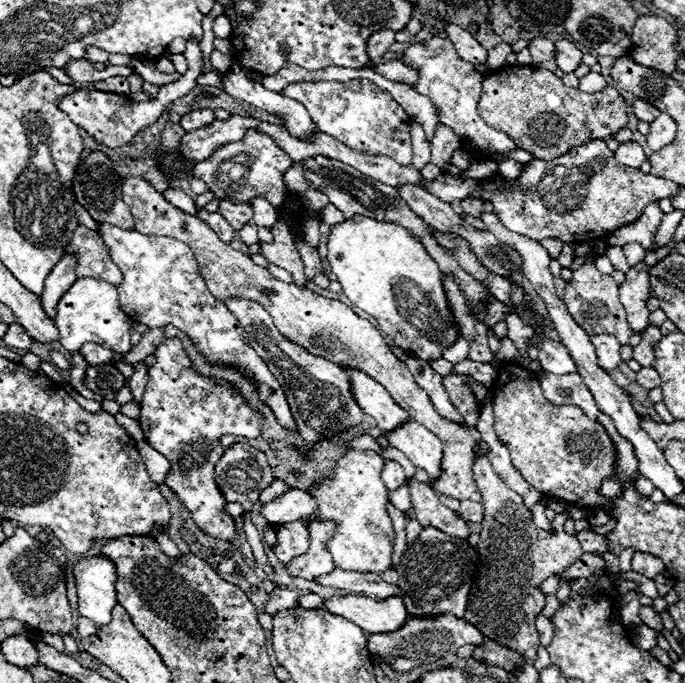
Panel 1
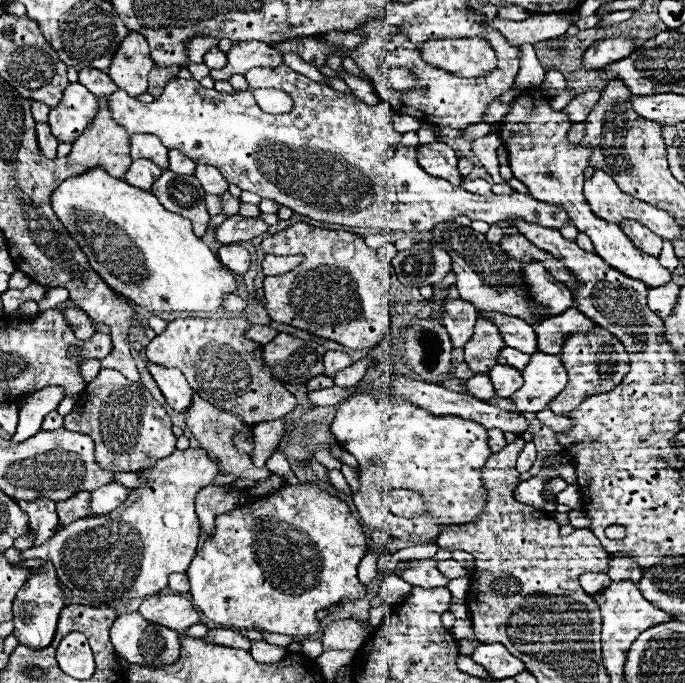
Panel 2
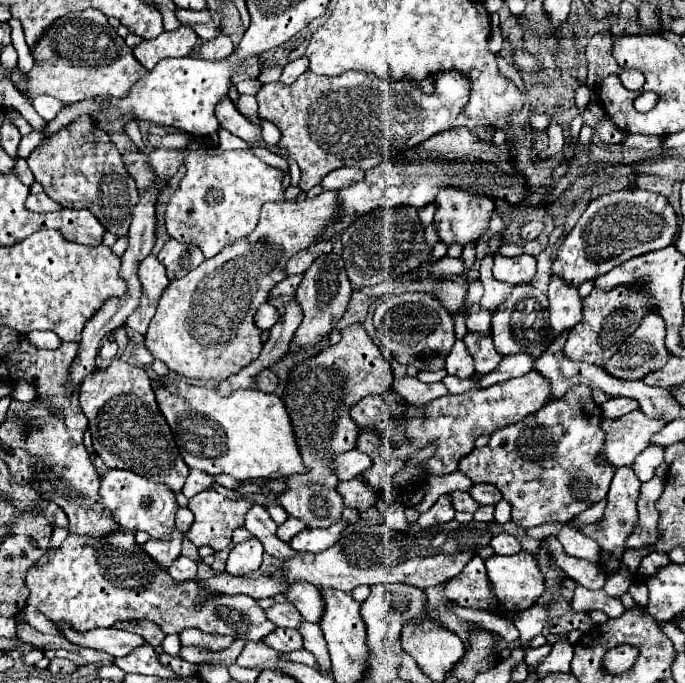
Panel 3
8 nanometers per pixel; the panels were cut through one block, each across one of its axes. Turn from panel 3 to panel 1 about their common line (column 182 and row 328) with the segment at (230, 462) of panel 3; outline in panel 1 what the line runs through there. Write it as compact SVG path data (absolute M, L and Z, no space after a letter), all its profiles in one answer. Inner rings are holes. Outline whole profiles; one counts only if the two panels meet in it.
M356 216L354 220L336 224L332 226L332 232L328 236L328 262L338 282L342 284L342 292L350 298L354 306L362 308L378 320L380 328L388 334L394 346L402 348L404 352L412 352L426 362L432 362L442 358L444 348L458 342L460 332L450 314L452 310L448 306L438 264L426 254L422 244L410 236L406 228L364 216Z

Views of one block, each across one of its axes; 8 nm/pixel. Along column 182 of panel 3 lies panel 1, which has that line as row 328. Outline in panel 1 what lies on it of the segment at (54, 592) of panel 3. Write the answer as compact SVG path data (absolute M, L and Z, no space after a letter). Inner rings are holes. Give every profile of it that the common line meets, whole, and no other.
M586 262L582 264L578 270L574 270L572 282L566 284L564 288L564 304L568 308L568 312L572 314L572 318L592 336L592 334L600 334L600 332L612 332L620 344L628 344L632 330L628 326L624 308L620 304L618 298L618 284L610 274L602 274L598 272L594 262Z

